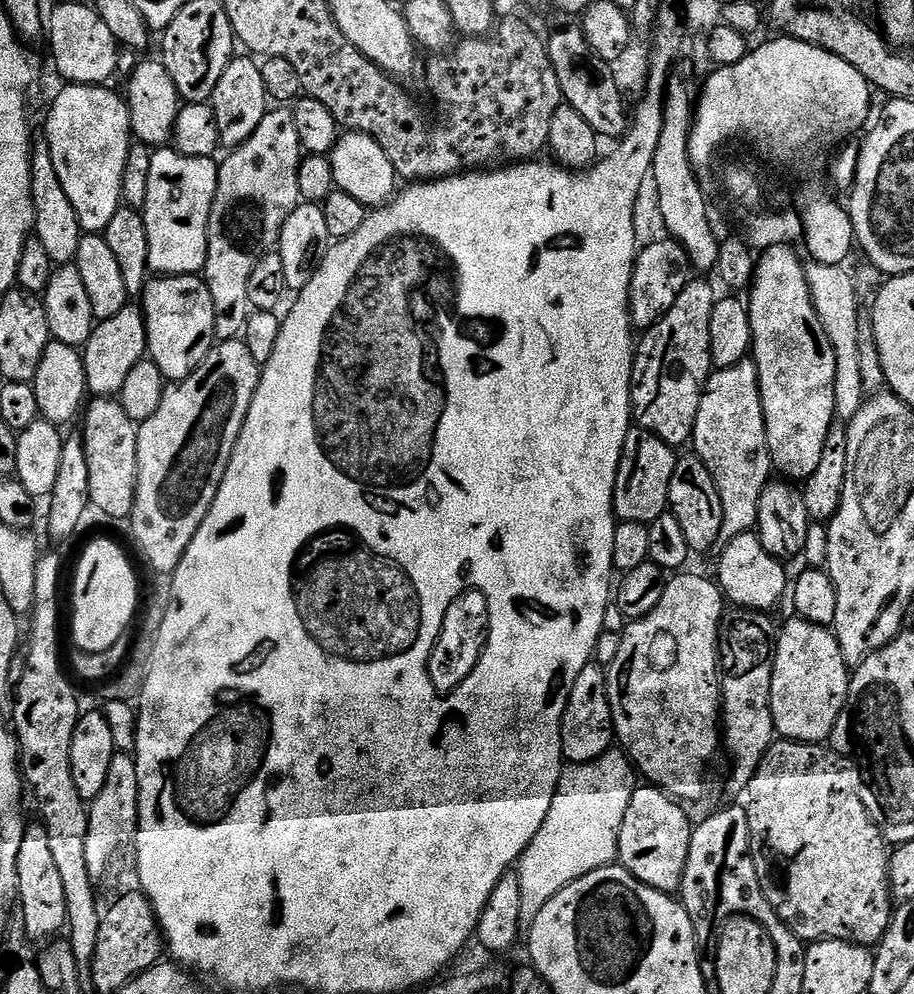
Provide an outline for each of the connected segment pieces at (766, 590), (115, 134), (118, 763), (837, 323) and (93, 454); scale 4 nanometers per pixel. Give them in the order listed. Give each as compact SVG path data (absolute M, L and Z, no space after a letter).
M755 531L738 534L734 542L723 545L720 552L720 576L718 583L720 591L729 601L732 600L737 609L755 610L767 613L780 599L785 599L790 588L790 576L784 573L785 566L779 559L766 552Z
M68 84L52 100L43 135L58 170L58 182L78 214L81 229L88 234L102 234L110 218L118 214L124 199L126 158L134 143L128 101L111 92L111 87L95 84Z
M117 752L106 773L106 783L98 798L87 805L88 830L86 832L86 862L93 881L100 879L112 868L116 855L136 839L136 826L140 822L138 806L138 770L135 755Z
M812 262L807 269L812 301L822 318L826 334L836 348L836 415L841 421L847 422L854 418L854 414L858 414L866 399L862 386L862 365L858 362L858 318L862 305L843 267Z
M96 398L83 413L86 462L90 469L90 504L112 520L127 521L134 510L138 486L138 434L137 421L126 414L116 398Z

